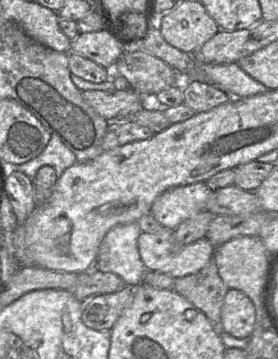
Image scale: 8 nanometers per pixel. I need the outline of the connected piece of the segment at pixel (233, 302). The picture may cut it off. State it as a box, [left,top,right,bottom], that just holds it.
[221,289,256,338]

